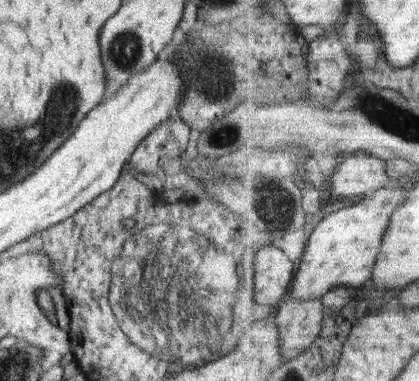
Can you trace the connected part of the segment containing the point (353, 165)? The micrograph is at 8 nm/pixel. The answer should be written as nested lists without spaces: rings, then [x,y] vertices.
[[[365,150],[348,154],[331,178],[332,192],[336,196],[367,195],[367,192],[375,193],[395,182],[387,172],[386,160]]]

